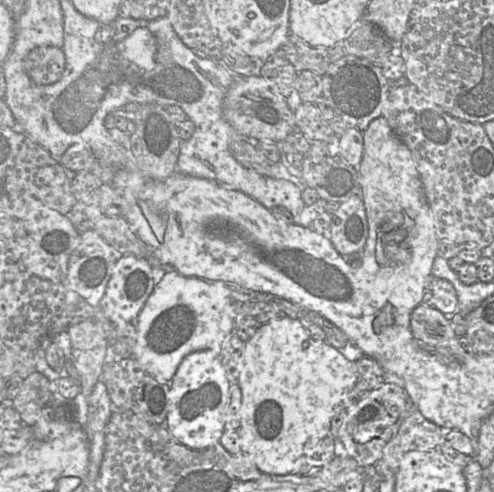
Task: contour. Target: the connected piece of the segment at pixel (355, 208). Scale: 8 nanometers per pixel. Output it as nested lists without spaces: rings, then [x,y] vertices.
[[[361,196],[340,204],[332,216],[329,239],[341,255],[363,251],[369,237],[368,212]]]

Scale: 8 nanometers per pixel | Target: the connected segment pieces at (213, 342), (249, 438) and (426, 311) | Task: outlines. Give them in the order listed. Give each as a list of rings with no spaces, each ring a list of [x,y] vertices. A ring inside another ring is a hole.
[[[177,271],[167,272],[154,289],[138,314],[136,337],[133,345],[133,358],[145,372],[157,381],[166,383],[172,380],[185,358],[194,352],[208,352],[220,355],[225,337],[235,330],[233,302],[226,282],[210,281],[198,277],[186,277]]]
[[[290,317],[275,318],[261,324],[254,336],[244,344],[238,385],[242,393],[240,408],[241,453],[259,471],[273,475],[304,474],[325,462],[314,458],[314,448],[330,435],[331,421],[346,394],[361,379],[357,361],[350,361],[325,341],[314,340],[305,323]]]
[[[423,303],[413,309],[410,329],[416,340],[434,347],[448,349],[457,338],[450,319],[434,306]]]

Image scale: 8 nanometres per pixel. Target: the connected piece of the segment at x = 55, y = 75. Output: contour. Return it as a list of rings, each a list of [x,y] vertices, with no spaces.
[[[39,46],[29,52],[25,70],[36,85],[50,85],[61,79],[66,67],[66,58],[61,48]]]

